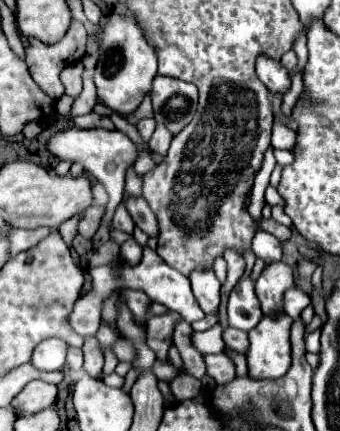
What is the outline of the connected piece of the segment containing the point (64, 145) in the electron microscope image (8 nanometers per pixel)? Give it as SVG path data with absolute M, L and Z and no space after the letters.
M70 127L66 131L56 133L46 143L46 149L48 149L48 153L52 157L56 157L60 161L82 163L84 171L106 187L106 191L110 195L110 201L106 205L106 212L101 219L100 227L92 239L93 246L97 249L110 239L109 225L112 222L116 205L122 201L122 195L124 195L124 175L126 175L126 169L136 159L136 145L118 129L108 131L108 129L78 129L78 127Z

